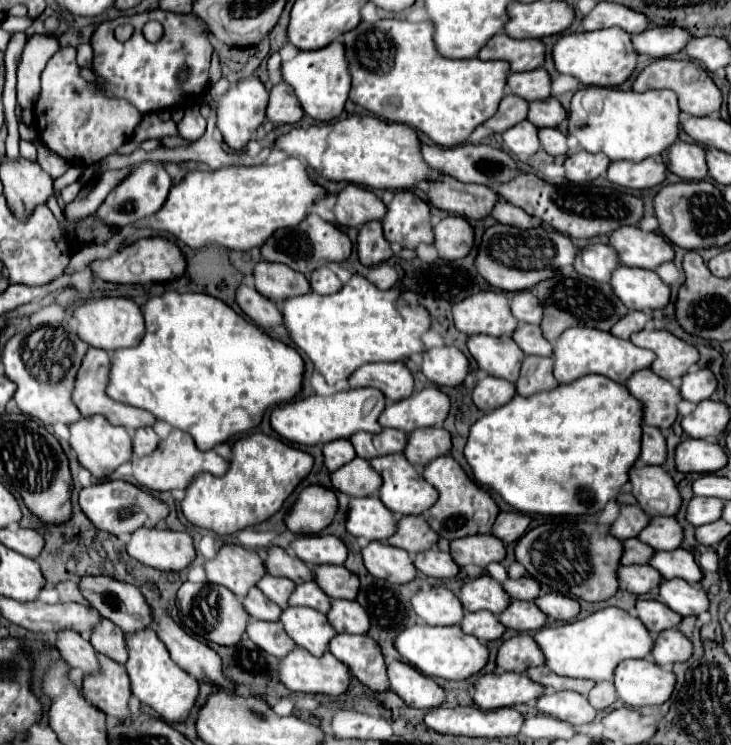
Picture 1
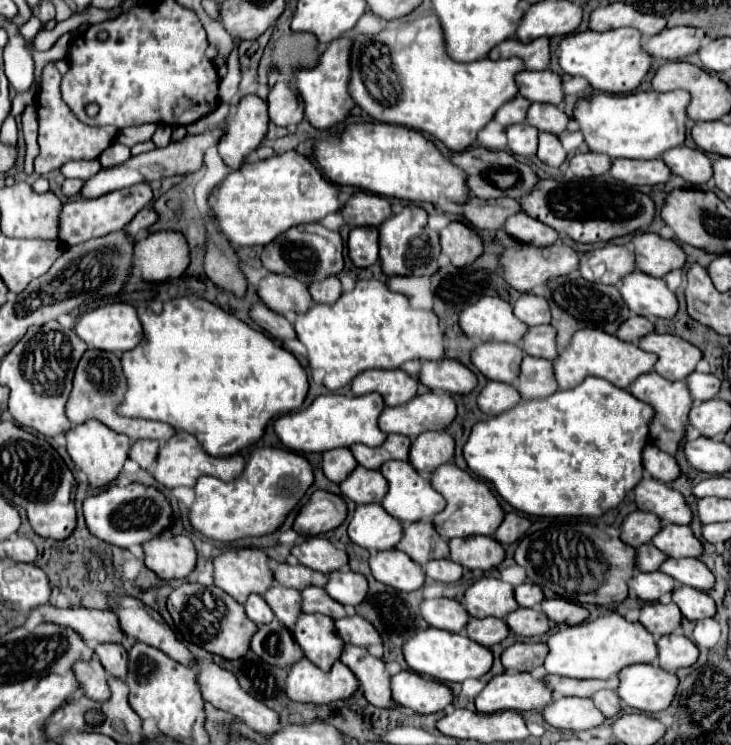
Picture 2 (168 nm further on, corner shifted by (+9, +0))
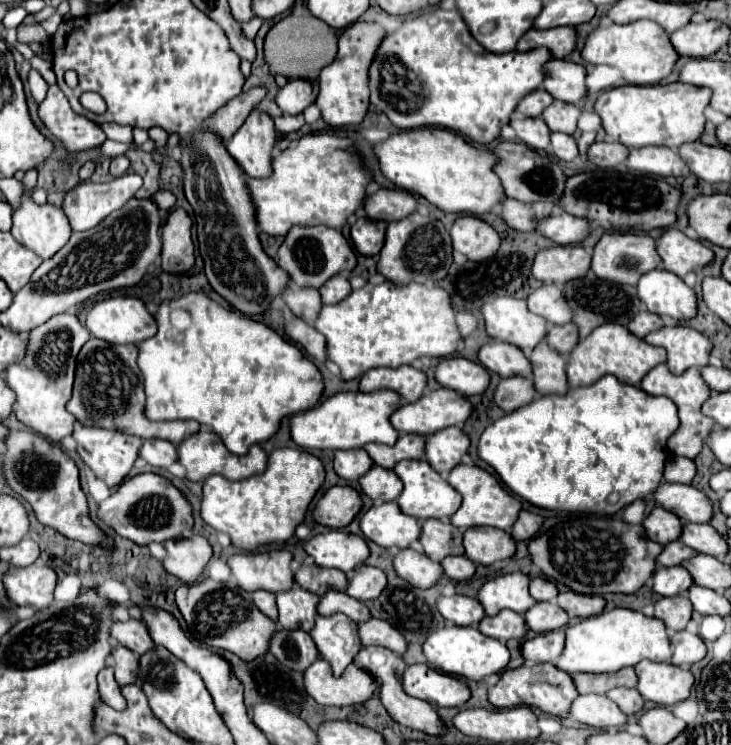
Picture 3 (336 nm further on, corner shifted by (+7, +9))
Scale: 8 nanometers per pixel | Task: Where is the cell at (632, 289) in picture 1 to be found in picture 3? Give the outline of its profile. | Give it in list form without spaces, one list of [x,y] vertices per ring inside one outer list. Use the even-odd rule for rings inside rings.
[[[655,268],[643,274],[637,282],[639,300],[653,314],[667,314],[675,320],[693,318],[697,312],[697,298],[679,276]]]

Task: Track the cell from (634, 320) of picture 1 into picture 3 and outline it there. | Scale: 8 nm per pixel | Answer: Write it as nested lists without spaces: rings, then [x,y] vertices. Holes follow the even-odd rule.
[[[647,310],[639,312],[639,314],[637,314],[629,324],[627,324],[629,332],[631,332],[631,334],[635,334],[635,336],[639,336],[639,338],[645,338],[649,332],[659,330],[661,326],[663,326],[661,318],[659,318],[657,314],[647,312]]]

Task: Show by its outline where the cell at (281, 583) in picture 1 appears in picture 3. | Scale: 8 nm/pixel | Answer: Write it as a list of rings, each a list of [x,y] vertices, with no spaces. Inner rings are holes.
[[[291,586],[291,590],[277,592],[277,608],[279,608],[279,624],[287,630],[305,630],[313,628],[313,620],[317,616],[319,596],[303,590],[301,586]]]

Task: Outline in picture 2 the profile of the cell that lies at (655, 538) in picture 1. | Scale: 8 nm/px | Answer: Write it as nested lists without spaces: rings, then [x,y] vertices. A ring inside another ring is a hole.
[[[665,523],[659,535],[653,537],[653,545],[665,551],[673,559],[683,557],[701,557],[703,555],[703,543],[693,535],[691,527],[687,525],[673,525]]]

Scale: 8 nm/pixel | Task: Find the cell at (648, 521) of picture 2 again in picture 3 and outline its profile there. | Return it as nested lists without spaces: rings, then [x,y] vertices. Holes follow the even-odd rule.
[[[657,506],[643,520],[643,528],[645,528],[645,532],[651,540],[655,540],[659,544],[667,544],[667,542],[679,538],[683,524],[675,514],[671,514],[671,512]]]

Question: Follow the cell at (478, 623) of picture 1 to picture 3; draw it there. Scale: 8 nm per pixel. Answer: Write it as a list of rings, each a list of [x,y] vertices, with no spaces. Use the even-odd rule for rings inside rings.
[[[501,610],[495,616],[485,616],[479,622],[479,632],[491,638],[497,638],[501,642],[507,642],[511,638],[523,638],[525,636],[525,620],[521,614],[511,610]]]

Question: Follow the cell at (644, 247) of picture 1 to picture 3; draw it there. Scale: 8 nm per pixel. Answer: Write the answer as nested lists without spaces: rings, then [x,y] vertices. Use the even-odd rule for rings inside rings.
[[[677,228],[663,230],[657,240],[657,254],[663,260],[663,268],[677,276],[685,276],[687,272],[703,268],[713,260],[713,252],[707,246],[699,240],[687,238]]]

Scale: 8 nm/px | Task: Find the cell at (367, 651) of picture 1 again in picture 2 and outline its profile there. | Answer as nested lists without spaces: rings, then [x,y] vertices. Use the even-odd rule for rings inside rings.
[[[345,645],[341,661],[357,675],[365,699],[381,709],[395,709],[397,703],[391,699],[391,687],[385,663],[379,657],[373,657],[365,647]]]

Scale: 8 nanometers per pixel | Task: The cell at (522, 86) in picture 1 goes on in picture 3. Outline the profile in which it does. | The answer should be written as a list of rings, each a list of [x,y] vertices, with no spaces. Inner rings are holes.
[[[549,60],[543,64],[543,88],[557,100],[575,104],[587,92],[585,68],[567,60]]]

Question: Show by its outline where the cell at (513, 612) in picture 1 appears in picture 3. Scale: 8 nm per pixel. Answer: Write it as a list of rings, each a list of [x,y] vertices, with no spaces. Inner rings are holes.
[[[537,602],[533,608],[529,608],[529,612],[523,614],[523,618],[533,632],[557,630],[569,622],[567,612],[559,610],[555,602]]]

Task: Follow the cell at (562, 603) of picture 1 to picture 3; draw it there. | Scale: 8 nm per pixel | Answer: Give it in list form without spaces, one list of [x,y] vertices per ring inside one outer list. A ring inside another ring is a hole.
[[[563,592],[557,596],[557,604],[571,616],[571,618],[589,618],[603,610],[605,600],[601,596],[585,596],[575,592]]]

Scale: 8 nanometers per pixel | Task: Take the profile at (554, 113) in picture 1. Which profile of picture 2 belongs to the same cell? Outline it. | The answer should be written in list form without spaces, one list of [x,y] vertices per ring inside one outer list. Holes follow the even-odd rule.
[[[533,103],[529,107],[527,123],[533,125],[533,127],[537,127],[539,131],[545,131],[545,133],[551,133],[551,135],[561,135],[567,129],[569,117],[557,105]]]

